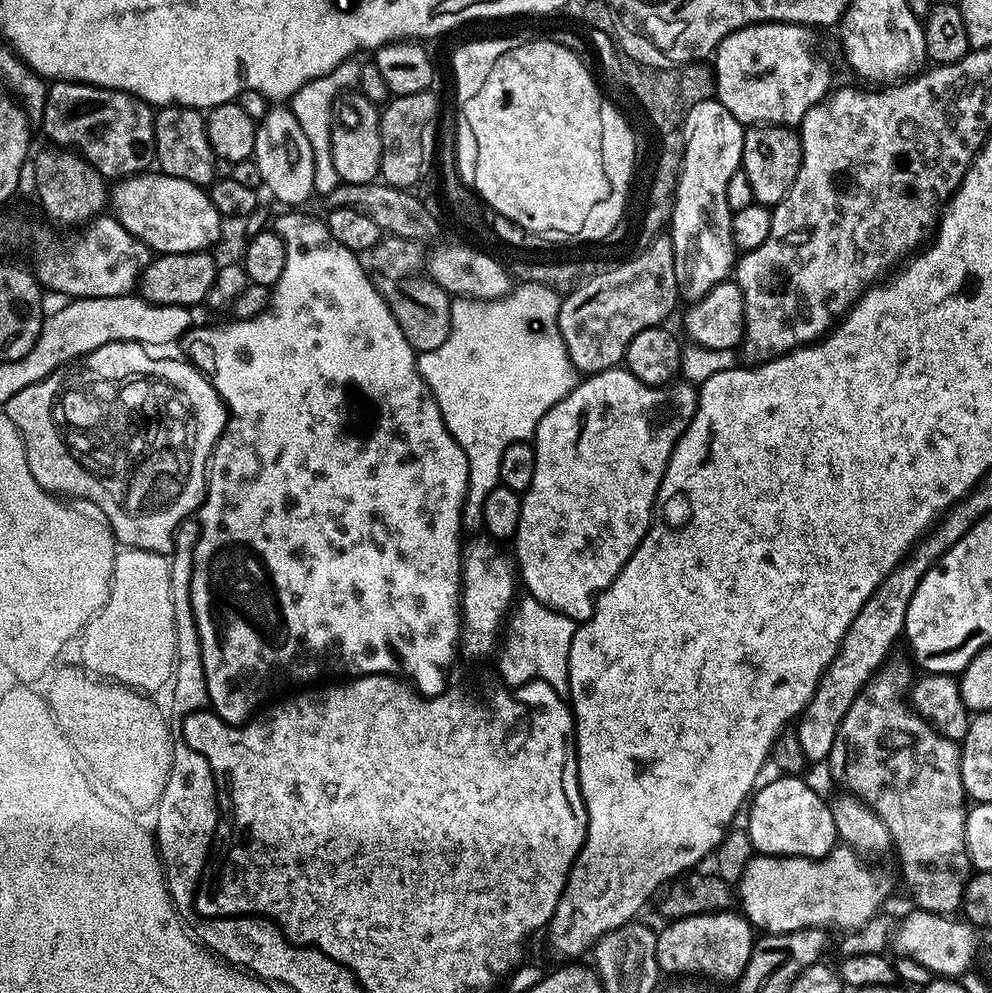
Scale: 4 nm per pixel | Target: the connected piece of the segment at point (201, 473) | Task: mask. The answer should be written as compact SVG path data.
M181 358L172 366L172 373L179 388L186 390L188 397L191 397L192 404L195 404L196 416L199 416L199 432L195 449L195 467L192 468L192 481L189 481L188 488L180 496L179 503L175 508L168 509L163 515L155 515L154 518L146 519L145 523L135 524L132 519L125 519L119 512L116 512L115 505L104 496L103 489L88 472L80 472L76 464L72 464L72 456L64 452L64 444L60 444L60 436L56 436L56 428L52 428L52 392L56 392L56 381L58 374L51 372L42 382L34 382L30 386L23 387L6 402L2 412L14 422L14 426L21 432L22 442L25 443L26 459L29 462L30 471L34 479L45 491L59 494L64 498L77 496L80 500L89 500L91 507L105 517L121 544L128 548L142 548L145 552L153 552L159 556L171 557L176 546L176 531L183 520L189 519L193 514L199 513L200 506L204 502L204 493L208 491L208 462L212 459L212 452L220 441L220 435L224 433L228 425L228 408L218 390L213 386L211 380L202 369L196 367L191 360Z

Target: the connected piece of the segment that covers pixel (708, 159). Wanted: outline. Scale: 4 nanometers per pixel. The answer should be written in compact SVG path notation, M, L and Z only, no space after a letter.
M715 98L698 102L693 109L689 110L688 116L684 120L683 134L685 140L684 157L681 162L680 177L677 178L676 197L674 198L672 221L670 223L670 235L672 238L672 249L674 250L674 274L676 275L676 286L681 297L685 296L685 301L695 302L701 299L707 292L714 290L714 286L725 283L733 275L734 265L738 259L736 247L732 242L732 214L730 206L726 202L726 186L730 182L730 178L734 178L734 174L741 171L742 168L742 146L744 145L745 125L738 122L738 118L734 118L734 114L730 114L730 110L726 110L726 106L722 106L722 102Z

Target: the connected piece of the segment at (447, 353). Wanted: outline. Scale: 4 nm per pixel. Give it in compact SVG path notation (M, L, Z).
M521 283L501 300L452 300L450 334L438 350L421 352L416 368L438 402L438 410L450 434L462 446L468 463L468 493L464 499L465 525L480 524L482 502L490 490L501 487L500 467L506 446L523 444L536 435L538 422L578 383L576 367L570 362L564 339L560 333L558 314L562 296L544 285Z

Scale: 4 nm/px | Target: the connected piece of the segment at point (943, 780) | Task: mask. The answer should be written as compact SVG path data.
M885 674L877 675L870 681L865 688L858 694L858 698L854 698L854 702L850 706L850 710L842 718L840 729L836 735L836 741L832 747L832 753L828 755L827 760L850 760L850 774L854 774L854 791L853 795L863 800L865 804L870 805L878 814L878 818L882 818L882 822L886 822L886 830L890 830L892 835L892 843L894 852L900 855L900 868L904 871L904 884L910 891L916 892L912 896L912 900L917 909L921 912L933 912L939 916L946 916L956 911L963 905L964 891L968 885L968 877L970 875L970 865L968 863L968 851L966 850L966 834L964 833L964 823L968 817L966 811L966 793L962 786L962 774L960 773L960 750L955 740L948 740L945 736L941 736L931 725L925 723L915 711L900 701L900 684L896 680L891 680Z

